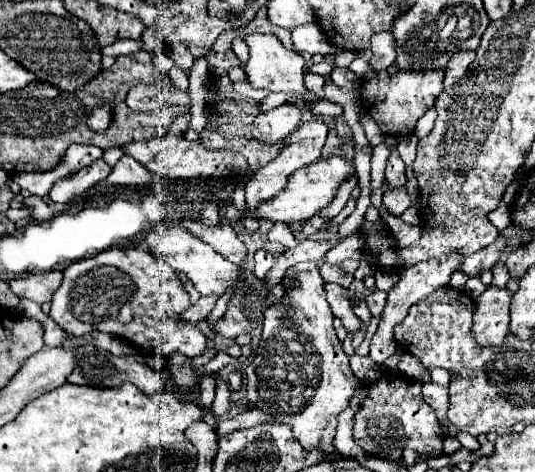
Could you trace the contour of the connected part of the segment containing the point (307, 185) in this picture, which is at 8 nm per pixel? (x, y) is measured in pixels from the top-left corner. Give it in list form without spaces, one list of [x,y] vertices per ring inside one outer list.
[[[331,156],[327,160],[317,160],[309,166],[303,166],[299,170],[293,172],[293,176],[287,178],[287,186],[283,188],[283,192],[279,192],[277,196],[273,196],[271,200],[263,200],[261,204],[257,204],[257,208],[237,208],[235,204],[227,204],[225,210],[225,218],[231,222],[239,222],[243,218],[259,218],[259,220],[271,220],[271,222],[303,222],[307,218],[311,218],[313,214],[317,214],[321,208],[325,208],[333,198],[337,188],[341,186],[341,182],[349,176],[351,166],[345,158],[341,156]]]

